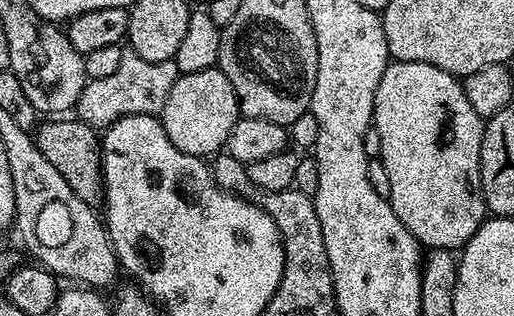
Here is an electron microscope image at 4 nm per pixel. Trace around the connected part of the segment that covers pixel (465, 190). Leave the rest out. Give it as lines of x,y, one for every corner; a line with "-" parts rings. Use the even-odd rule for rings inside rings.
420,61
387,62
384,77
380,77
380,85
374,90
374,122
372,124
380,133
380,156
384,169
388,169
388,185
390,186
390,208
404,221
404,225
414,234
419,244
426,249
448,249
457,252
466,246
466,242
480,229
480,225
488,218
486,202
482,196
482,178
480,177
480,149
484,121
476,113
472,101
468,101
466,90
455,76
444,73
444,69
436,69
436,65
428,65

